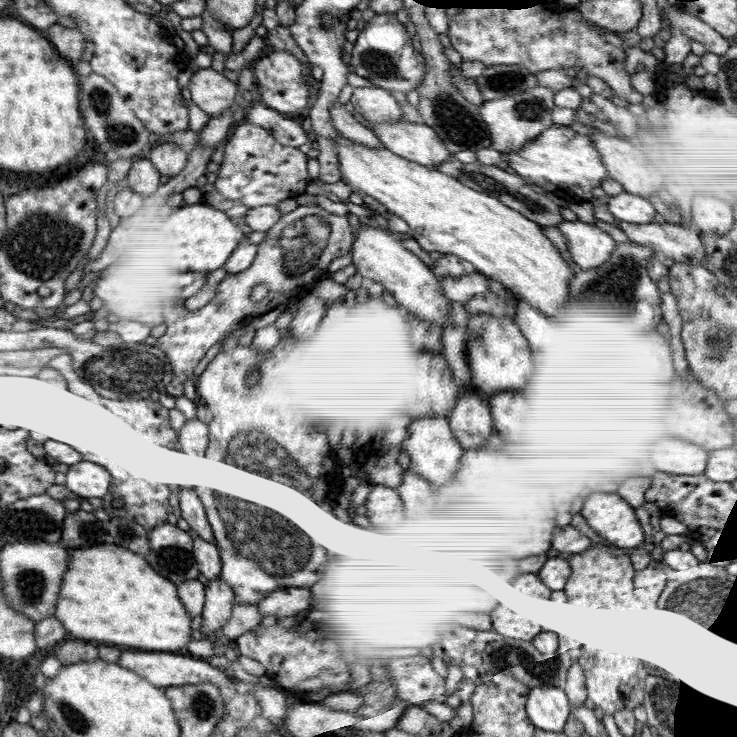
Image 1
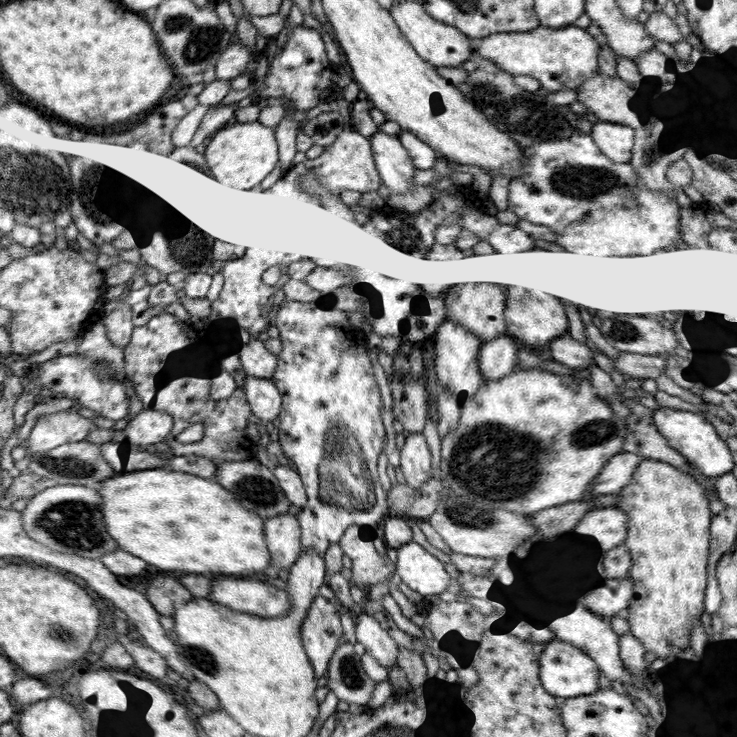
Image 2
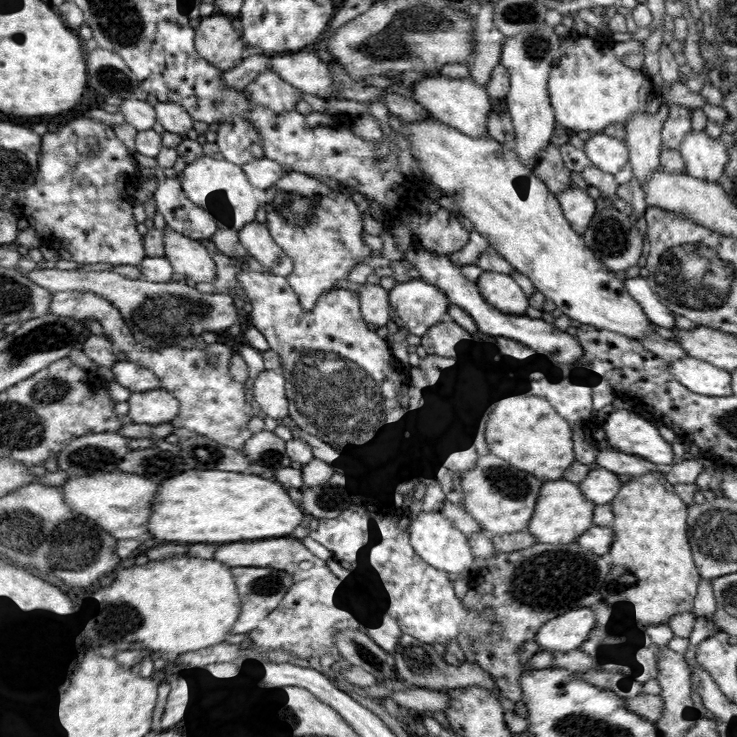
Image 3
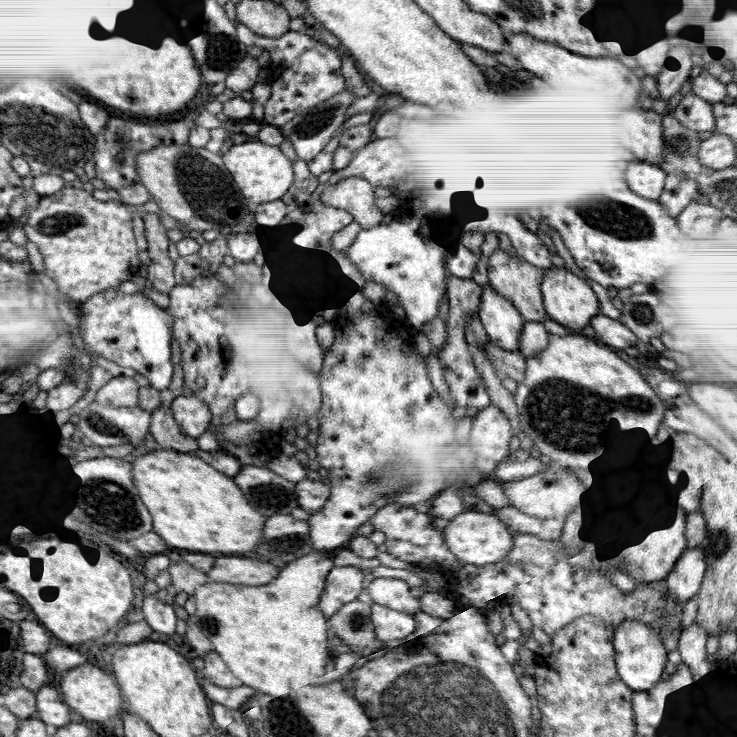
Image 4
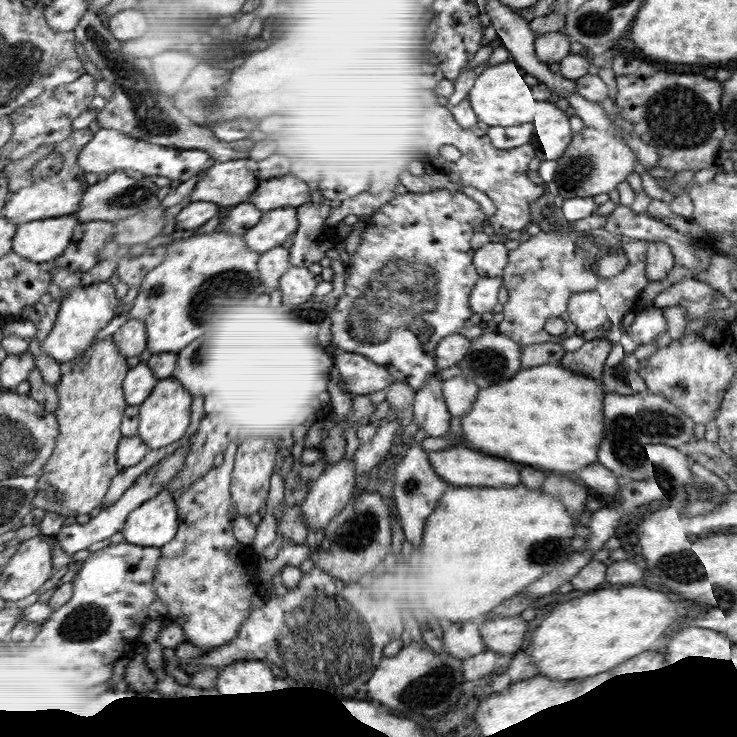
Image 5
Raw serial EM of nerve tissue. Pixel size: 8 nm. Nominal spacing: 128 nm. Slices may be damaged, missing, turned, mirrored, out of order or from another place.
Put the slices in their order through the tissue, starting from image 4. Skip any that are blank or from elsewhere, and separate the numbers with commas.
4, 2, 5, 1, 3

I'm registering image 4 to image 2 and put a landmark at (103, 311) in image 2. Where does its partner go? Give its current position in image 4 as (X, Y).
(142, 259)

